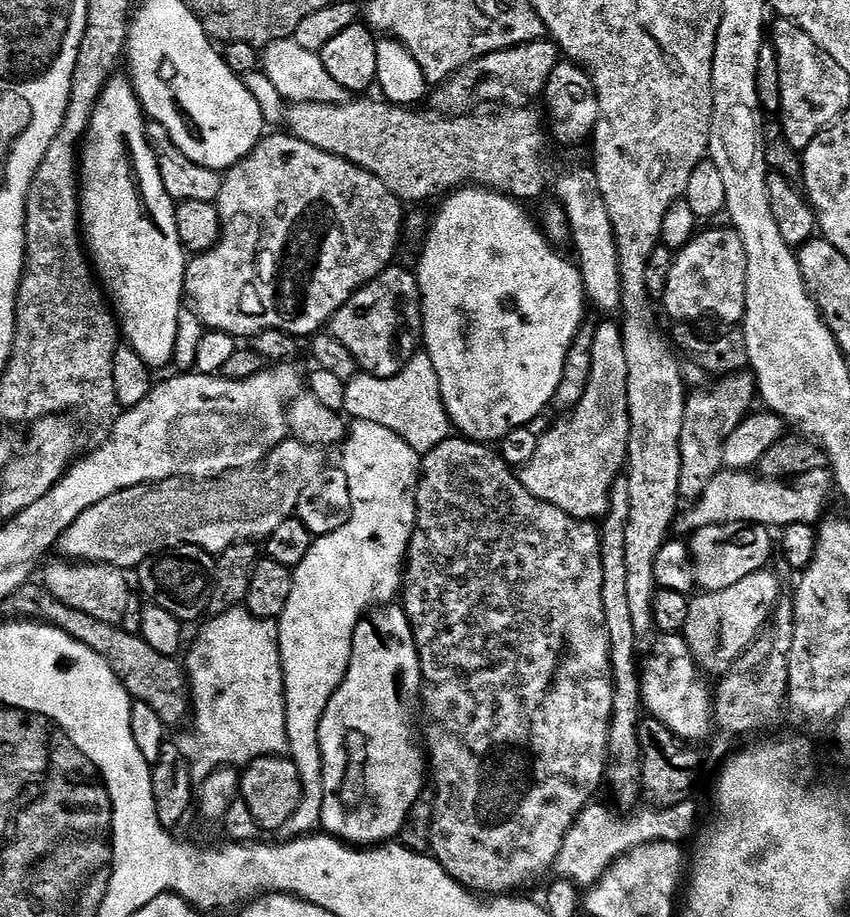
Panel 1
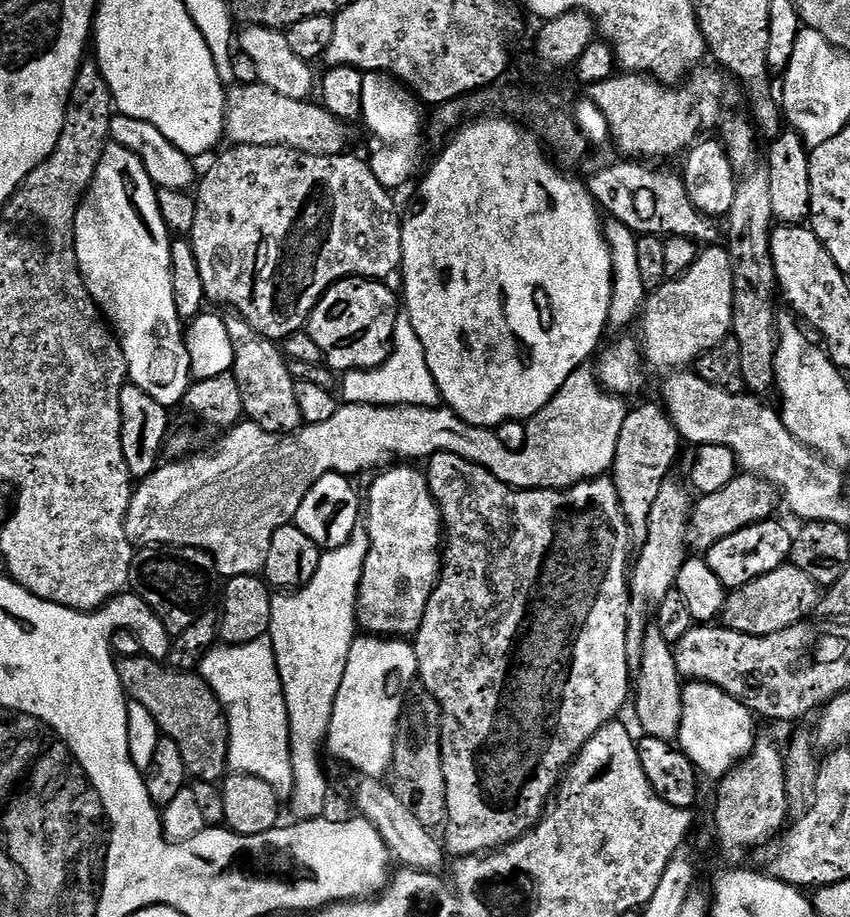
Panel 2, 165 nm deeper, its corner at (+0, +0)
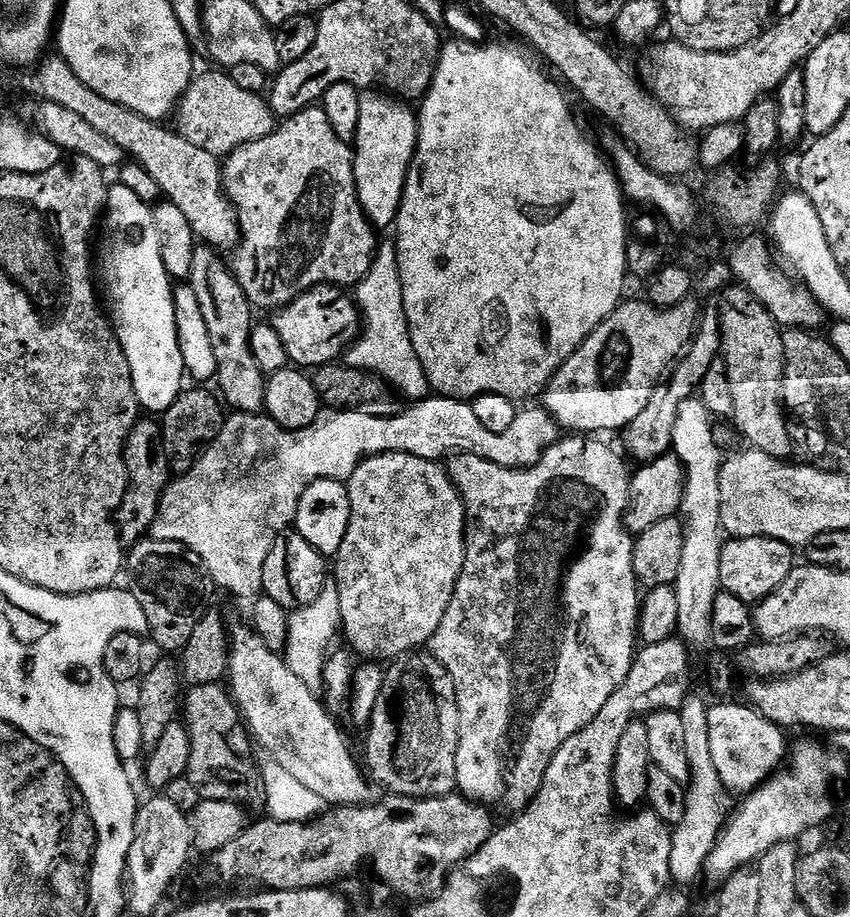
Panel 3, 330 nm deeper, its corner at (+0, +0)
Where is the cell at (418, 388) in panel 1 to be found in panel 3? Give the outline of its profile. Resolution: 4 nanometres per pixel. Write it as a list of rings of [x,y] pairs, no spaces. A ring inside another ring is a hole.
[[[381,243],[377,247],[370,270],[359,284],[355,285],[354,299],[362,309],[362,331],[356,337],[355,344],[344,353],[343,363],[363,372],[372,372],[375,376],[381,376],[401,397],[409,396],[409,401],[425,399],[429,395],[430,385],[426,378],[426,370],[410,338],[402,298],[402,274],[398,270],[395,243]]]

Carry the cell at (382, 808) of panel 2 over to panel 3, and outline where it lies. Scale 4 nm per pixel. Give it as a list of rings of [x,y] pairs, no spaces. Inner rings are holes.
[[[232,624],[229,629],[228,684],[237,707],[255,741],[270,752],[274,760],[284,767],[299,783],[309,788],[330,806],[363,807],[373,803],[377,789],[358,766],[337,722],[335,715],[306,682],[290,670],[288,663],[277,652],[270,650],[259,633],[249,624]]]

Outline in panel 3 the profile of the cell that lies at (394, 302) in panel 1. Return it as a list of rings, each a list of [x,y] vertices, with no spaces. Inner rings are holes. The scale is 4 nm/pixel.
[[[331,282],[320,284],[317,288],[311,288],[309,292],[303,292],[298,298],[294,298],[285,308],[275,313],[274,323],[282,342],[286,345],[289,361],[301,370],[315,370],[323,364],[331,364],[339,361],[344,353],[356,342],[356,337],[362,331],[362,312],[355,299],[348,296],[343,287]]]

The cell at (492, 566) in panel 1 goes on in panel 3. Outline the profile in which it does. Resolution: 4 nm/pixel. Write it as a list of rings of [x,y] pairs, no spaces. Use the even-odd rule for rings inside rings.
[[[572,434],[567,438],[561,438],[550,445],[540,461],[529,468],[498,466],[469,452],[449,455],[446,460],[448,477],[464,500],[466,562],[462,566],[454,598],[442,618],[442,626],[438,626],[426,648],[434,658],[438,658],[438,662],[442,662],[442,666],[450,670],[450,678],[454,678],[458,694],[460,741],[457,789],[469,800],[474,800],[489,810],[509,808],[512,814],[516,814],[531,804],[542,786],[544,775],[556,751],[574,734],[594,722],[594,718],[598,718],[598,710],[606,706],[610,694],[614,694],[614,690],[618,690],[618,686],[626,682],[626,674],[630,674],[630,666],[638,651],[642,592],[634,574],[634,536],[624,526],[624,511],[628,509],[628,491],[632,485],[630,468],[624,465],[625,457],[619,451],[616,453],[610,445],[603,444],[600,441],[603,439],[589,438],[584,434]]]

